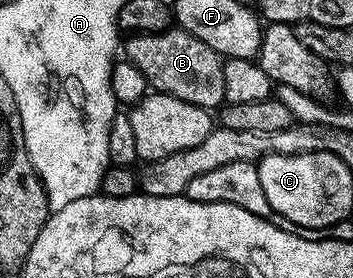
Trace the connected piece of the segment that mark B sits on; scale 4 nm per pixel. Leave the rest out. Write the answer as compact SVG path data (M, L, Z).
M168 29L159 34L132 34L128 39L131 40L127 43L125 59L144 74L156 92L208 109L218 108L224 102L224 60L209 49L205 41L197 41L197 37L182 29Z

